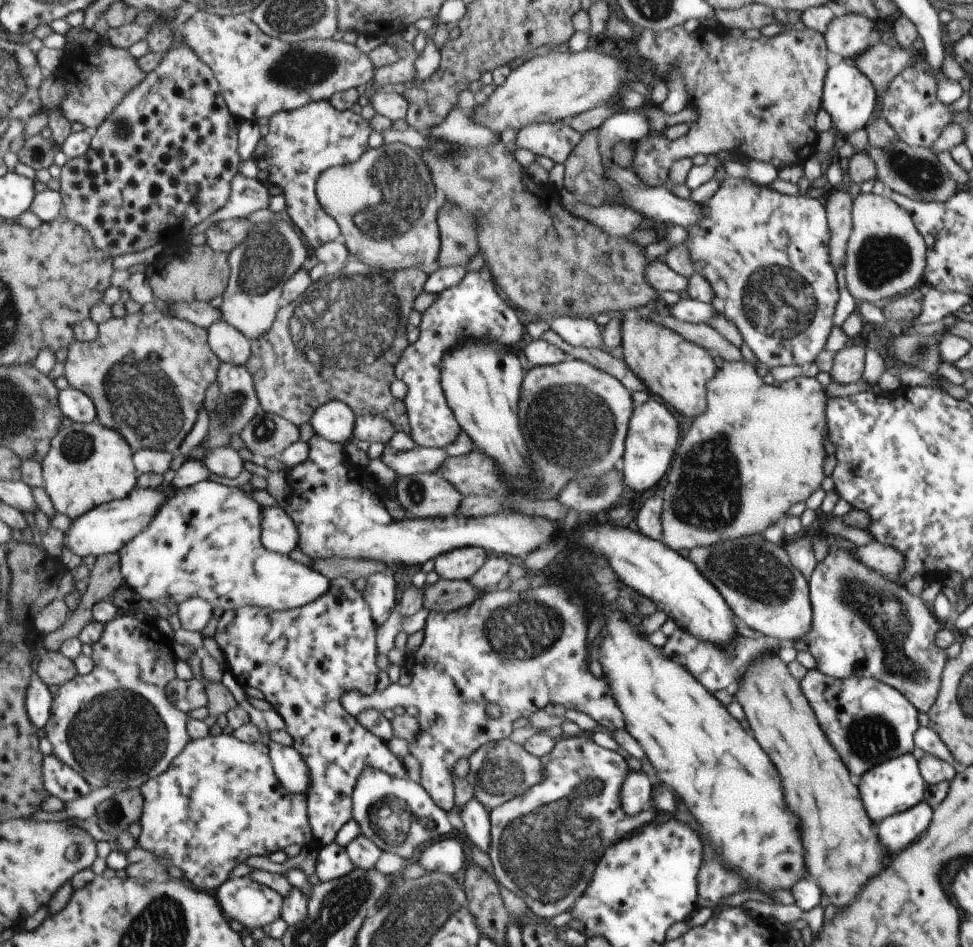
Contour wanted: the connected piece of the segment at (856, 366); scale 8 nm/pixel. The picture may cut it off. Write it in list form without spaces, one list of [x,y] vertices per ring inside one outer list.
[[[847,343],[843,349],[837,350],[833,356],[833,365],[828,374],[830,379],[839,385],[857,382],[862,378],[864,370],[864,350],[860,344]]]

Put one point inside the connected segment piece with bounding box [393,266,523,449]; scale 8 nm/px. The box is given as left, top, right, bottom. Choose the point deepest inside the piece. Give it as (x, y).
(471, 310)

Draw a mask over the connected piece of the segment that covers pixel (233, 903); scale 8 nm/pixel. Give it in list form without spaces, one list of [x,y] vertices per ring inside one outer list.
[[[248,875],[240,878],[231,878],[215,892],[218,902],[222,906],[223,913],[229,920],[240,923],[249,931],[265,929],[269,924],[275,923],[282,917],[284,899],[277,890],[253,881]]]

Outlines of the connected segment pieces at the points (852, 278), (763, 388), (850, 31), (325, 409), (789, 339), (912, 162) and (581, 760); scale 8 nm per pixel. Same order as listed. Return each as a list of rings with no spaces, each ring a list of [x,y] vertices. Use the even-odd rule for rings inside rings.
[[[886,193],[875,195],[853,194],[851,206],[852,234],[849,242],[846,244],[846,259],[842,268],[842,281],[846,287],[847,293],[855,300],[856,303],[875,303],[881,298],[897,297],[897,294],[907,292],[911,286],[915,286],[924,274],[926,266],[924,240],[921,240],[921,234],[915,230],[917,226],[911,224],[907,212],[899,204],[890,200]]]
[[[721,360],[717,375],[709,381],[706,388],[706,410],[697,418],[694,418],[691,428],[687,430],[687,434],[683,436],[682,442],[679,444],[677,455],[667,472],[667,479],[661,486],[659,494],[662,496],[662,510],[660,513],[660,526],[662,529],[662,544],[674,552],[679,550],[691,551],[696,547],[710,546],[721,543],[721,540],[727,538],[739,538],[739,536],[761,535],[763,530],[771,524],[777,524],[777,521],[785,510],[795,504],[795,502],[804,502],[809,498],[811,492],[815,492],[821,484],[821,466],[823,466],[823,458],[825,452],[821,448],[821,440],[827,438],[829,430],[826,428],[825,408],[827,404],[827,396],[824,388],[821,388],[814,377],[807,377],[804,374],[791,378],[786,382],[779,382],[779,386],[771,386],[765,384],[753,370],[747,361],[727,362]]]
[[[834,2],[829,8],[834,10],[834,16],[822,33],[827,49],[843,60],[862,55],[869,46],[876,22],[858,13],[848,13],[842,5],[837,6]]]
[[[332,401],[319,408],[309,423],[319,437],[345,444],[351,440],[354,418],[345,402]]]
[[[738,177],[721,181],[713,196],[701,206],[702,220],[685,228],[688,238],[683,245],[694,272],[700,273],[712,289],[712,308],[737,328],[742,342],[768,371],[786,365],[804,369],[821,352],[838,303],[835,268],[827,260],[830,232],[823,206],[805,195],[786,196]]]
[[[896,139],[885,147],[871,147],[867,144],[863,154],[866,154],[875,166],[874,180],[881,182],[887,192],[922,202],[945,201],[957,194],[955,193],[957,184],[948,176],[945,168],[928,149],[910,146]]]
[[[592,733],[562,737],[549,754],[540,758],[544,774],[535,787],[491,809],[489,859],[493,862],[495,880],[521,898],[525,906],[539,918],[554,918],[572,908],[590,885],[591,876],[605,849],[626,836],[629,830],[649,823],[656,816],[654,805],[635,816],[626,816],[621,804],[622,786],[629,772],[627,762],[617,752],[595,744]]]

